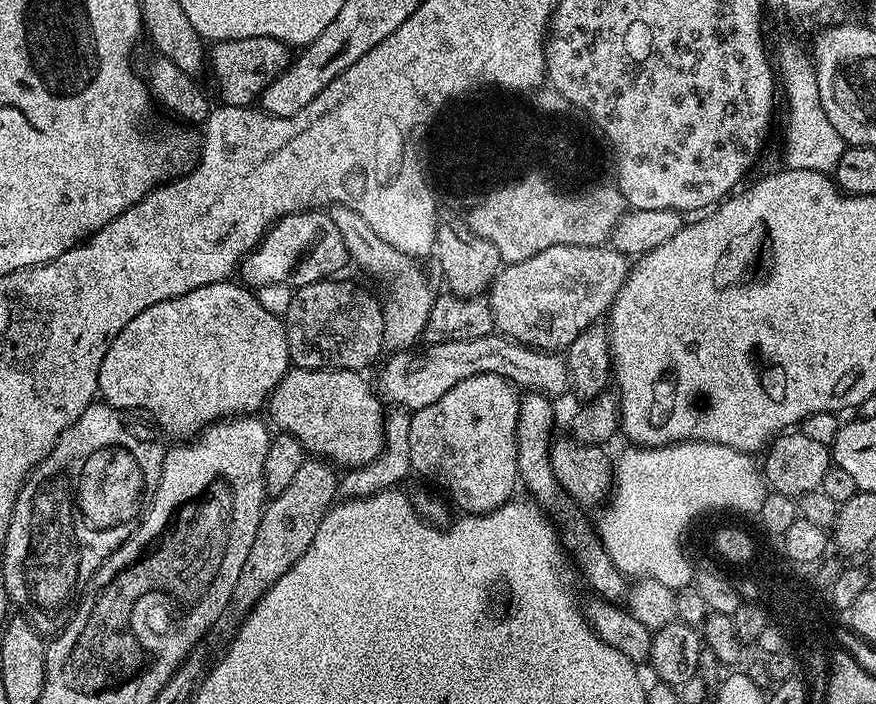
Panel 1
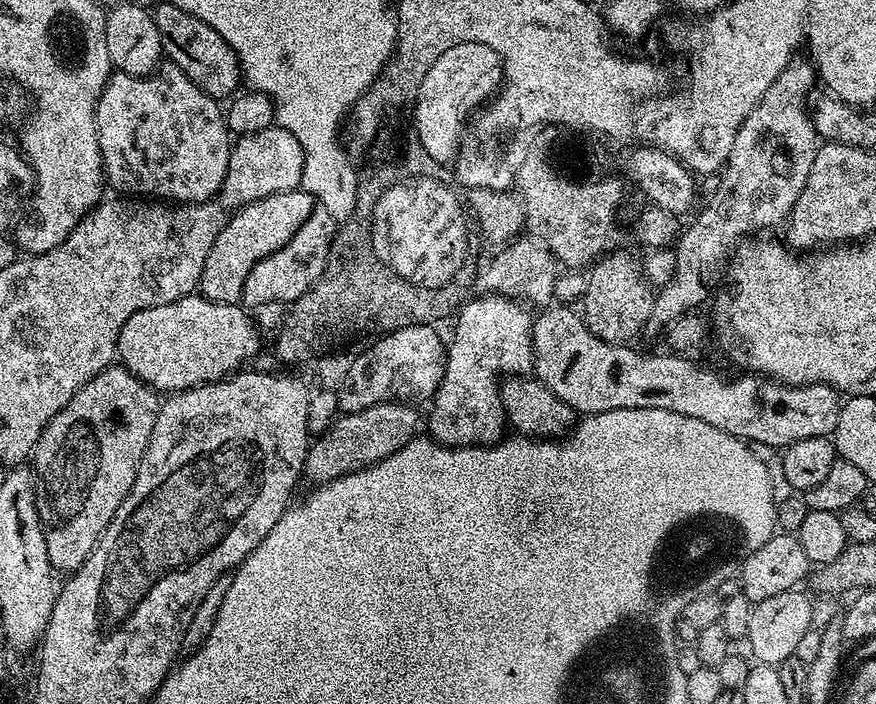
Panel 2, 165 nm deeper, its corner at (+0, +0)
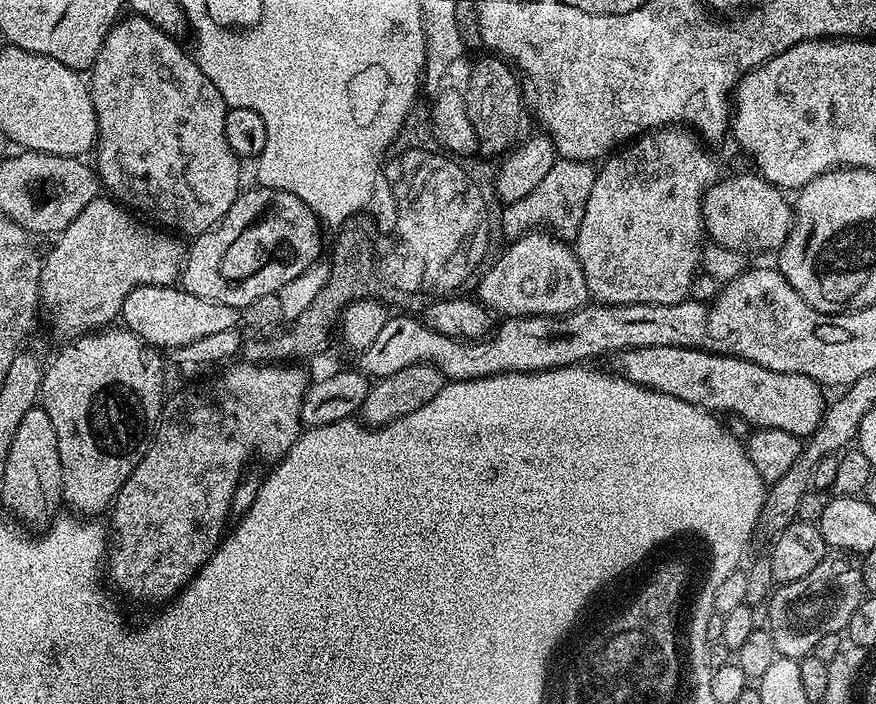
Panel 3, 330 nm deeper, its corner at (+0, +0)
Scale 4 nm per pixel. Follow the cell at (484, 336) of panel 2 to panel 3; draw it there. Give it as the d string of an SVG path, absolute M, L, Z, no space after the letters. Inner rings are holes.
M528 230L525 231L524 235L517 236L515 239L511 241L513 244L509 246L508 249L505 250L504 253L501 254L500 257L497 258L496 261L493 259L491 261L490 267L483 273L483 276L480 279L478 285L478 293L480 292L480 296L478 295L479 303L483 304L485 308L491 310L493 313L496 312L504 312L505 317L509 316L565 316L566 314L570 314L571 312L576 312L578 309L585 307L589 303L590 297L588 294L588 287L586 286L586 278L584 277L584 271L582 270L582 266L578 262L578 258L576 257L575 251L565 241L561 240L559 236L547 231L547 230Z

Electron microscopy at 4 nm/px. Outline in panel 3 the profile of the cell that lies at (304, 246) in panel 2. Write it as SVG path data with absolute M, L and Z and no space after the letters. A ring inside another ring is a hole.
M276 192L263 216L237 240L234 251L240 270L237 272L230 266L225 274L220 274L224 292L228 292L228 306L243 310L244 300L248 300L250 306L262 296L277 294L282 286L313 267L320 248L320 231L319 220L300 198L289 192Z

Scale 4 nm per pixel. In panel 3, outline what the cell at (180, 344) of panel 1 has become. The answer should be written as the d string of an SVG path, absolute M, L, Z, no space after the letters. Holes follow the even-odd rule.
M138 286L126 294L120 316L123 327L157 350L184 347L206 335L235 329L238 324L237 309L216 301L203 300L185 292L180 286Z

